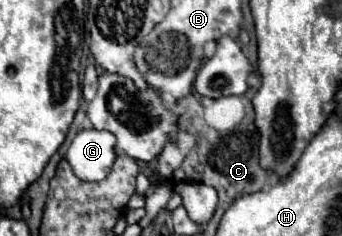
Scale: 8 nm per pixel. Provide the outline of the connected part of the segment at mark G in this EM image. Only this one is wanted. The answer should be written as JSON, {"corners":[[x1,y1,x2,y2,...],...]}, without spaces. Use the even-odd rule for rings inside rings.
{"corners":[[81,131,67,149,67,161,83,181,101,181,117,159,115,135,109,131]]}

